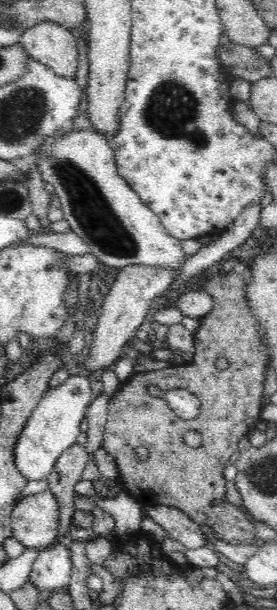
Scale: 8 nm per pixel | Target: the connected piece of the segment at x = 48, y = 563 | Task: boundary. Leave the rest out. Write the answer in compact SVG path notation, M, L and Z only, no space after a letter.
M53 544L38 554L31 565L29 581L38 592L65 590L72 581L72 560L69 549L62 544Z

